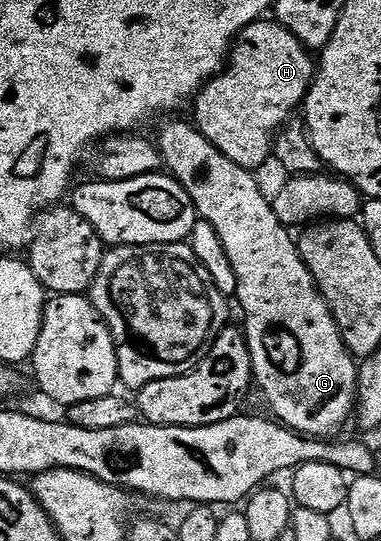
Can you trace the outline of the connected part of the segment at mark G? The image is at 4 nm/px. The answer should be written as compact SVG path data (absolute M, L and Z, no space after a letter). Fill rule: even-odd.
M169 119L165 126L158 131L155 136L155 144L157 150L161 152L161 159L164 168L175 178L180 185L185 188L187 195L191 195L191 203L195 203L197 208L197 216L202 221L211 223L211 227L215 227L215 235L219 235L219 239L223 242L223 247L227 251L227 259L231 259L231 267L235 267L235 279L237 280L237 296L236 300L241 301L241 309L245 312L245 325L243 324L243 332L245 341L249 345L249 354L253 360L253 376L255 378L256 388L261 388L261 393L265 396L267 404L273 408L272 416L276 418L285 428L294 431L296 434L304 435L307 438L333 439L336 438L337 432L344 427L345 424L350 424L351 418L355 413L357 404L357 366L349 348L345 346L345 341L341 338L339 327L333 318L333 312L329 309L329 304L323 299L323 295L317 289L317 284L313 282L311 271L303 263L301 258L301 250L294 235L283 223L275 217L273 203L263 197L259 187L256 186L254 174L248 169L239 167L239 163L231 163L231 159L227 159L227 155L223 155L214 145L205 138L196 124L185 121L173 121L177 119Z

